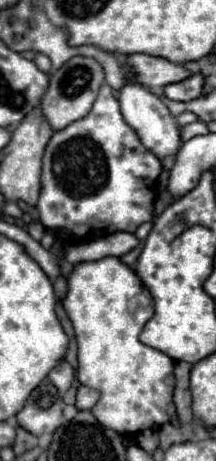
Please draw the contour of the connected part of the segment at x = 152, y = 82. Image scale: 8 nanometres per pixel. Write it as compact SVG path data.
M131 54L125 62L135 70L137 82L141 82L147 88L163 88L171 82L181 82L193 74L181 64L149 54Z

